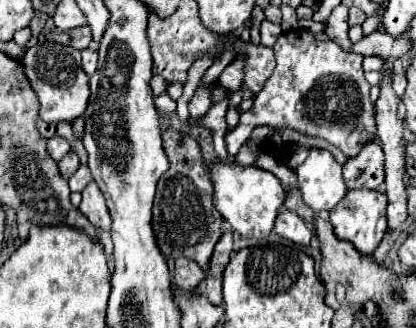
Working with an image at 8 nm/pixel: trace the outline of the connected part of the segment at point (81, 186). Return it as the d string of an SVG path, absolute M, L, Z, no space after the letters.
M81 166L71 178L69 178L69 186L71 186L71 192L83 192L87 184L93 182L93 176L89 172L87 166Z

